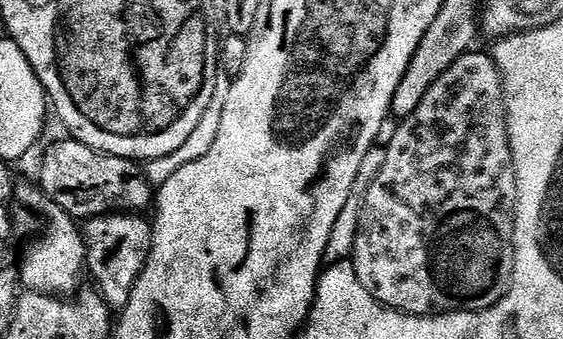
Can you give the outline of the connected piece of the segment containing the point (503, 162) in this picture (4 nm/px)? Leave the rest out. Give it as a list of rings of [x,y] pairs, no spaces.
[[[471,50],[462,56],[436,82],[432,82],[432,90],[424,94],[424,102],[416,106],[416,110],[404,121],[397,125],[390,144],[385,145],[386,157],[384,158],[384,170],[372,182],[372,186],[366,195],[366,201],[362,207],[360,226],[356,234],[356,242],[352,253],[352,263],[364,290],[372,294],[387,308],[395,308],[397,312],[407,312],[410,316],[436,316],[443,312],[479,312],[488,310],[508,294],[512,274],[514,273],[514,219],[516,218],[516,206],[513,202],[506,204],[474,204],[474,192],[490,192],[494,188],[494,172],[513,173],[514,159],[510,149],[510,135],[506,125],[506,103],[504,102],[504,90],[500,70],[496,66],[493,55],[477,50]]]

